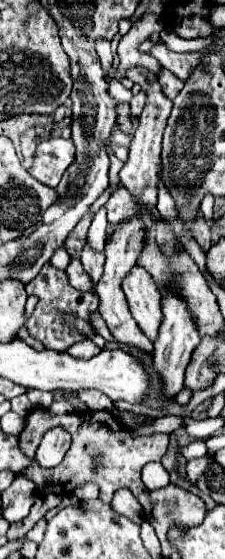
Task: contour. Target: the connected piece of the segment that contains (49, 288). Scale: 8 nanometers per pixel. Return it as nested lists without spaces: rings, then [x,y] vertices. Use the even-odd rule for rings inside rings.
[[[50,262],[44,264],[44,268],[40,270],[40,274],[30,282],[30,286],[26,286],[28,296],[36,296],[38,304],[32,312],[32,316],[26,322],[28,334],[36,340],[40,340],[48,350],[68,350],[72,344],[84,340],[86,336],[80,334],[76,330],[74,324],[68,324],[68,320],[62,318],[64,312],[70,312],[86,322],[90,322],[90,316],[98,310],[98,296],[96,294],[88,294],[88,292],[78,292],[70,286],[66,272],[54,268]]]

